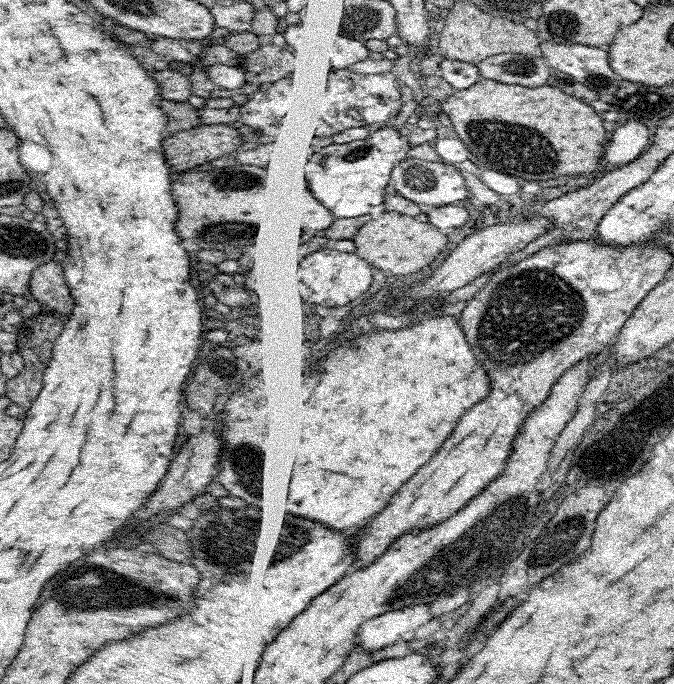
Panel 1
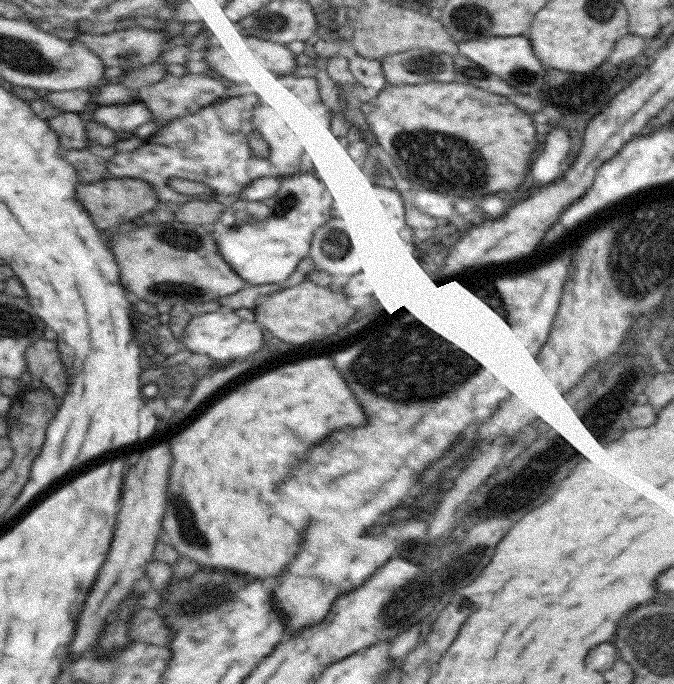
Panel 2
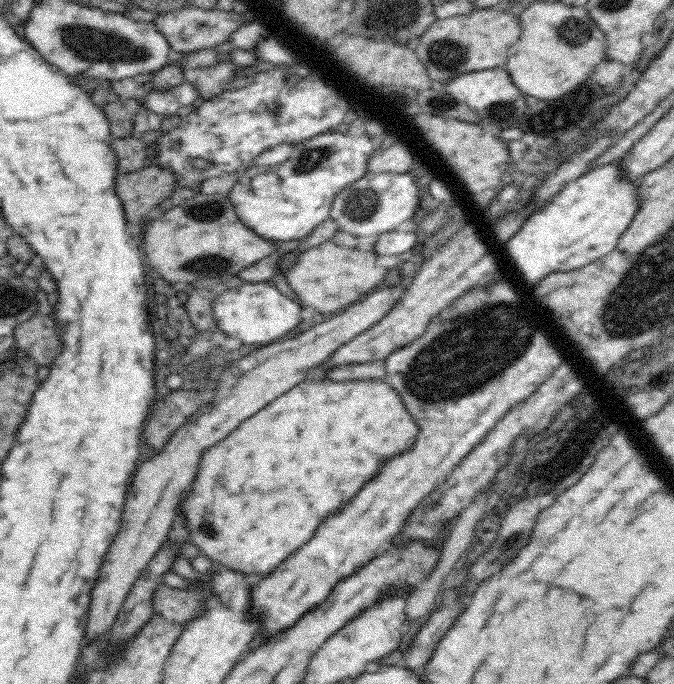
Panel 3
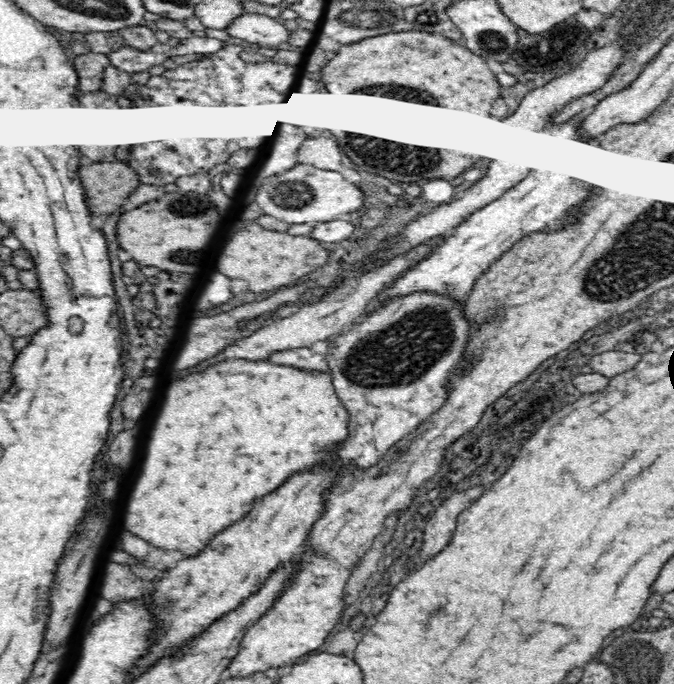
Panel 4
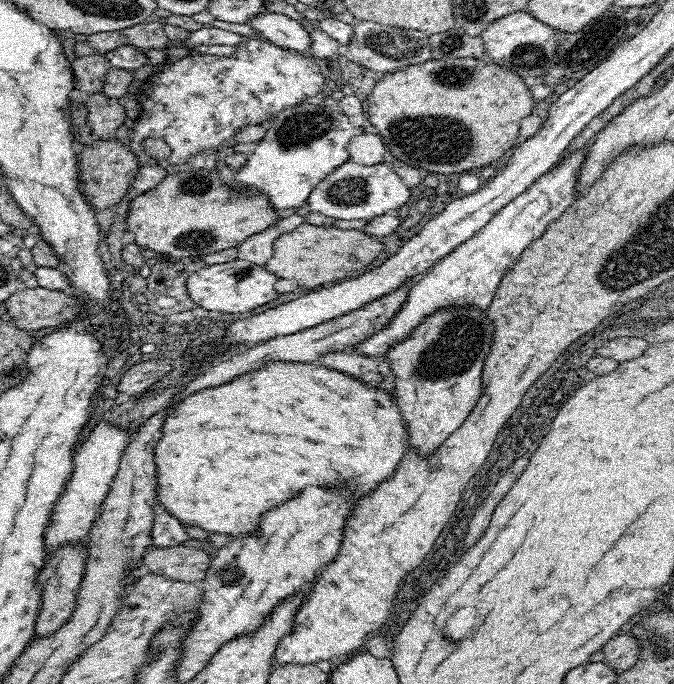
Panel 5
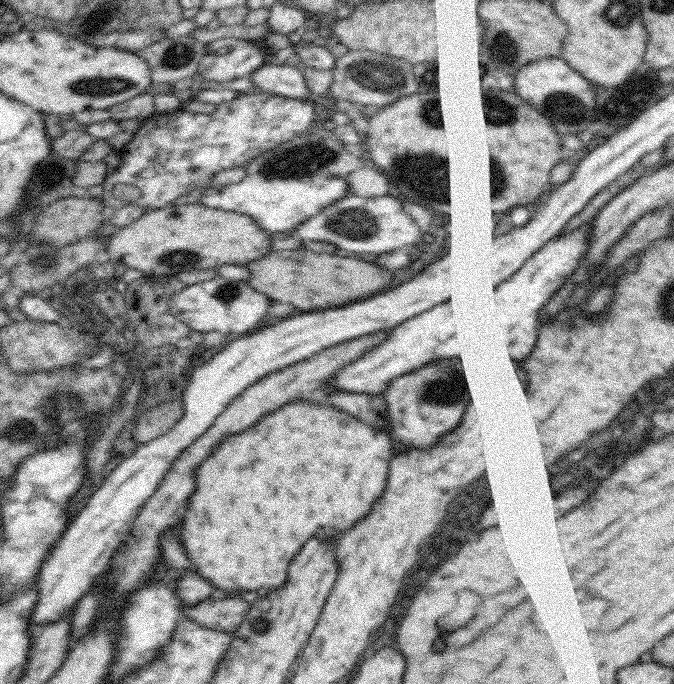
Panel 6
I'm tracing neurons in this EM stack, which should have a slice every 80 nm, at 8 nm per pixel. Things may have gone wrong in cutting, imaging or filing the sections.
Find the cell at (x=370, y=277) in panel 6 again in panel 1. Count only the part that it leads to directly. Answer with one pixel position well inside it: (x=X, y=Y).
(x=400, y=243)

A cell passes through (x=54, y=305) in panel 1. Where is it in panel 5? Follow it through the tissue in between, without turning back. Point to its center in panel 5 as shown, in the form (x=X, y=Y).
(x=33, y=309)

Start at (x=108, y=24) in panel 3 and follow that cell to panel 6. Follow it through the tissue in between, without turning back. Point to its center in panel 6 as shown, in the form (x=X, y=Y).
(x=55, y=75)

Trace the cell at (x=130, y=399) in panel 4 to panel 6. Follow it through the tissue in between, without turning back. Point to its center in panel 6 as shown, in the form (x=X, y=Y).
(x=158, y=421)

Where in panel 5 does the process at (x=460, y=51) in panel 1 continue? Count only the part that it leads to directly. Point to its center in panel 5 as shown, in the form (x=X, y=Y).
(x=406, y=3)

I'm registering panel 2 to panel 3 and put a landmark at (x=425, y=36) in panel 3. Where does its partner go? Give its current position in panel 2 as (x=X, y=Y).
(x=448, y=1)

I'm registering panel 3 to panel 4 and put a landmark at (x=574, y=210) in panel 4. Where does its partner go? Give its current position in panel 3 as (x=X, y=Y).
(x=596, y=241)

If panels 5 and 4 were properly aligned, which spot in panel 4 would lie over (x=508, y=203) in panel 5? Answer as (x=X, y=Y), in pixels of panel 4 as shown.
(x=483, y=212)

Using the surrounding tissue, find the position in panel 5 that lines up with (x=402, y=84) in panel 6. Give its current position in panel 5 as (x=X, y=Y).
(x=412, y=54)

